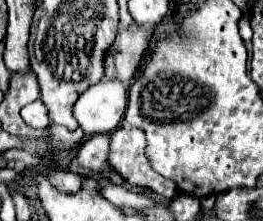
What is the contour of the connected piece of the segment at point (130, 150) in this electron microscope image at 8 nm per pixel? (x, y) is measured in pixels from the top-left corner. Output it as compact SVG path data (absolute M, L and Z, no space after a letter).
M121 125L111 133L109 165L129 185L151 189L165 199L175 199L179 193L177 185L171 179L159 177L151 169L145 157L145 133L141 129Z

